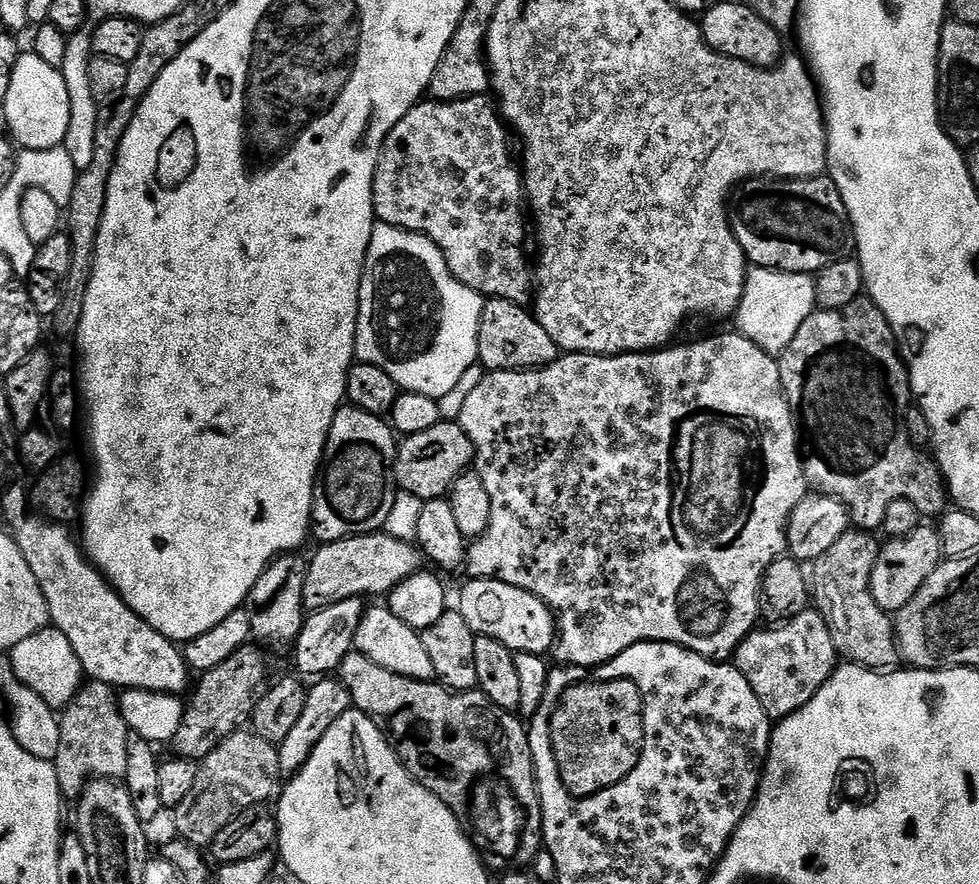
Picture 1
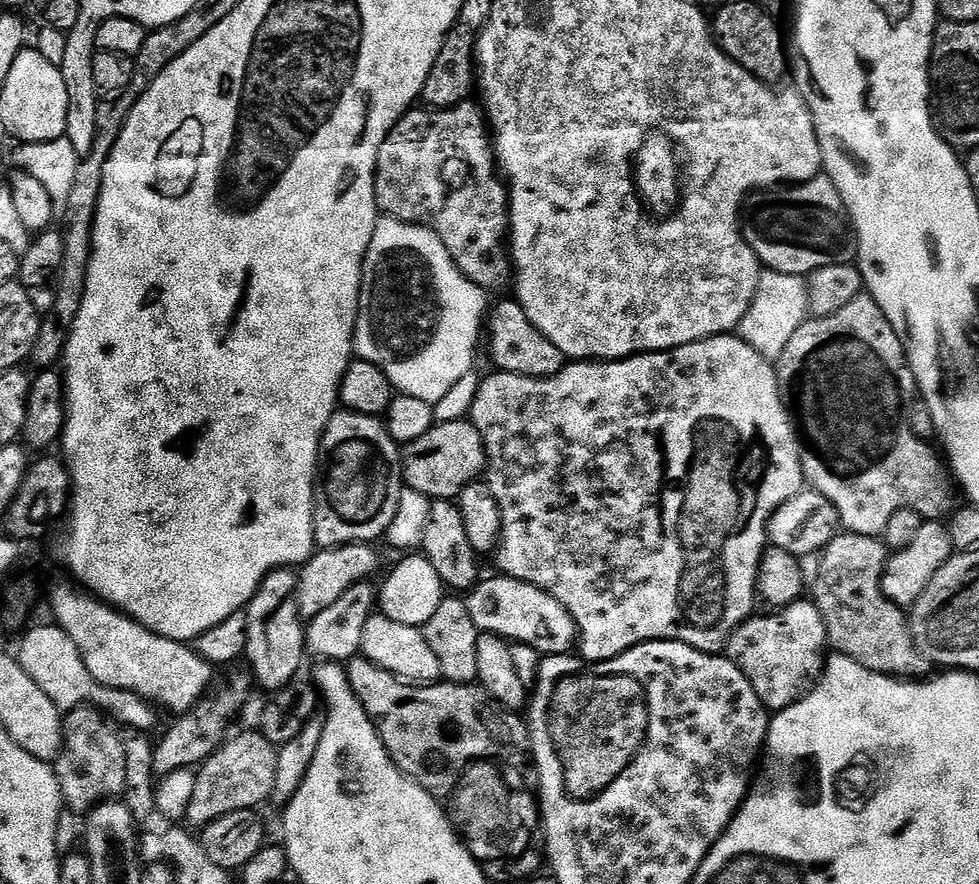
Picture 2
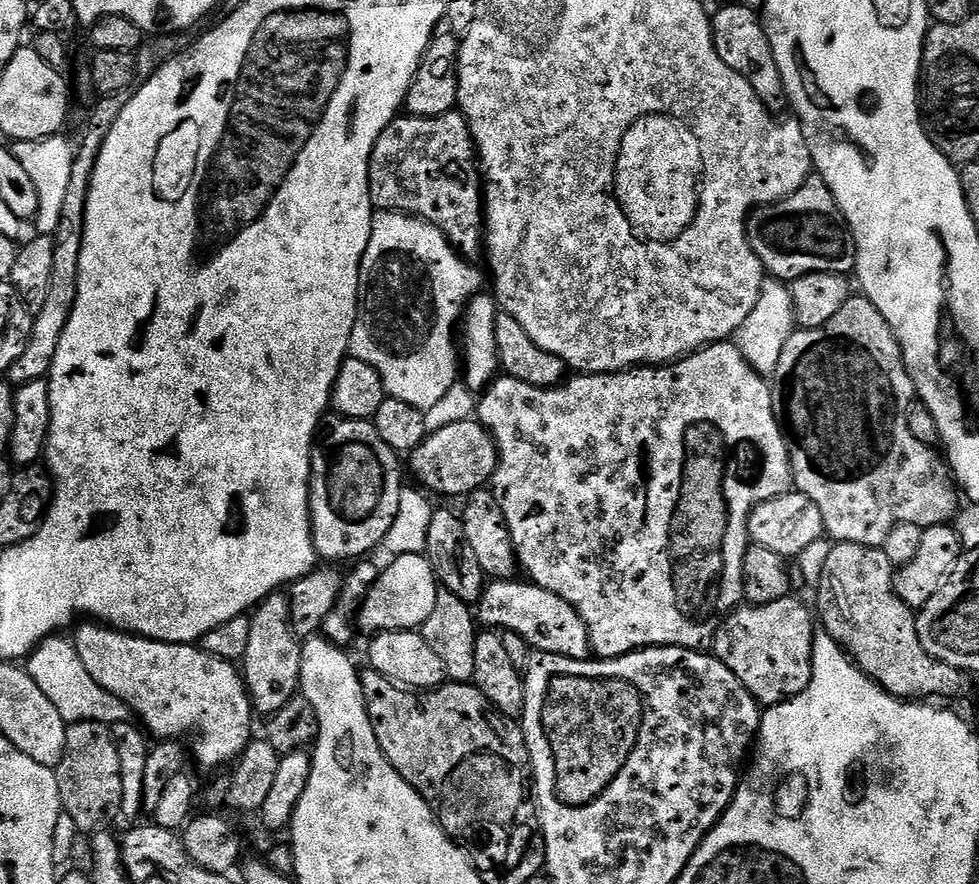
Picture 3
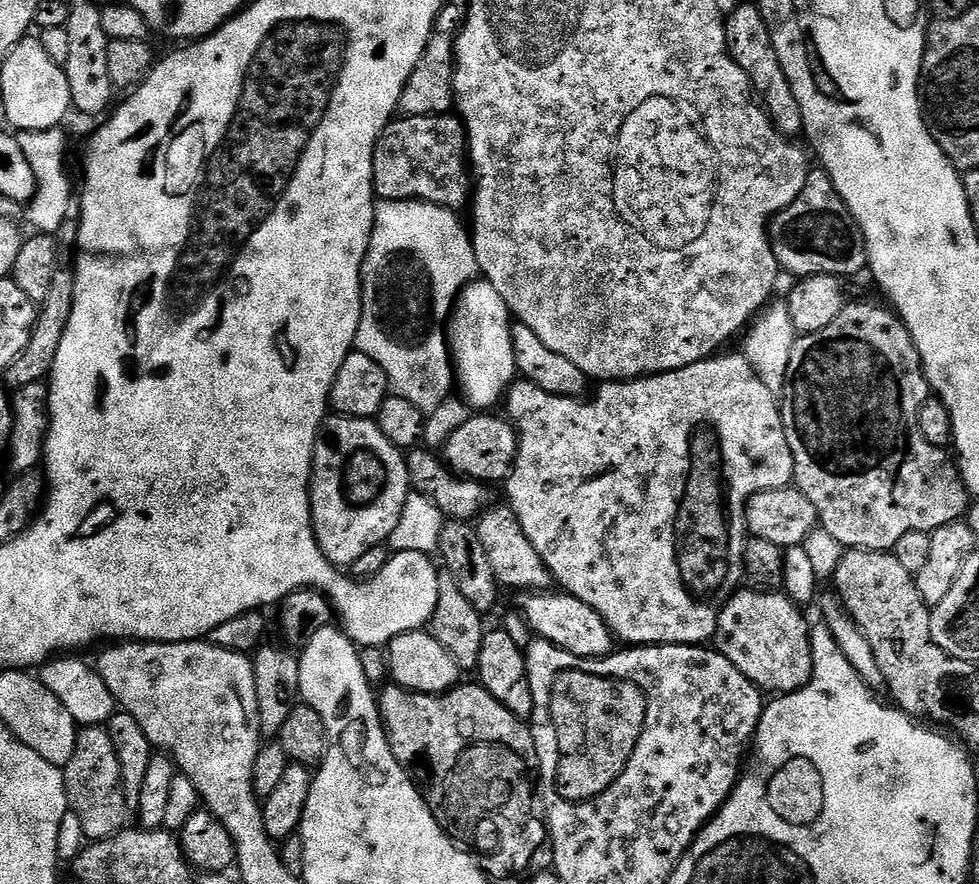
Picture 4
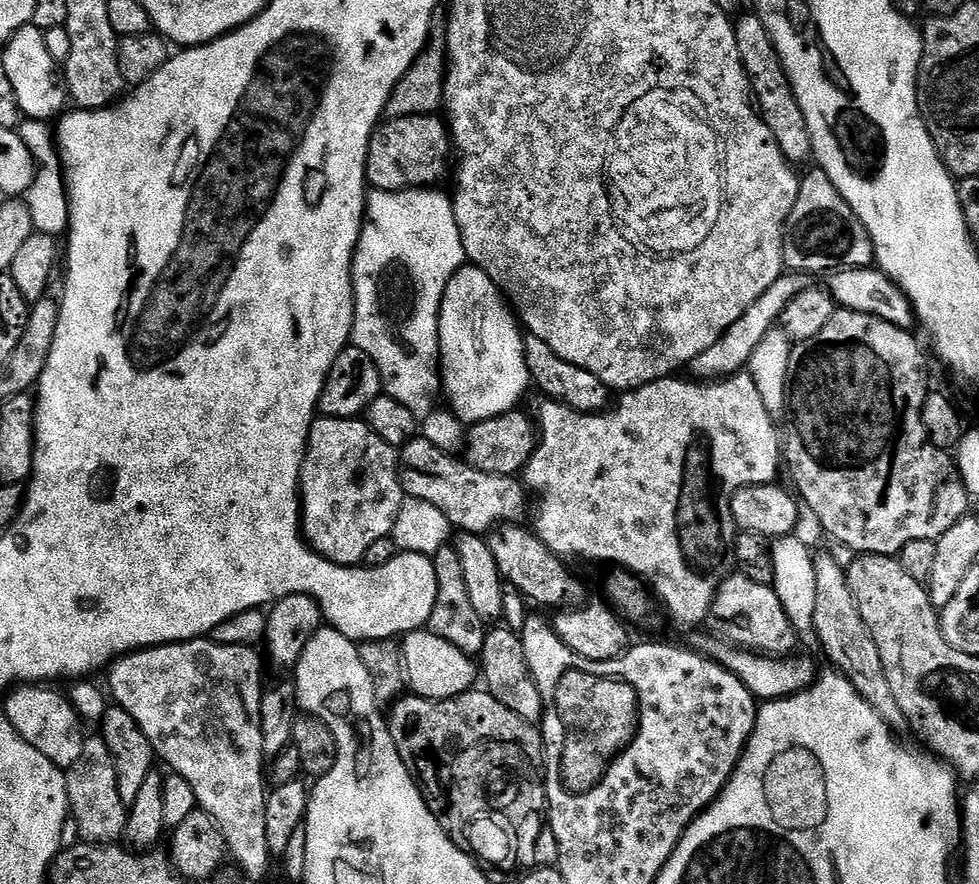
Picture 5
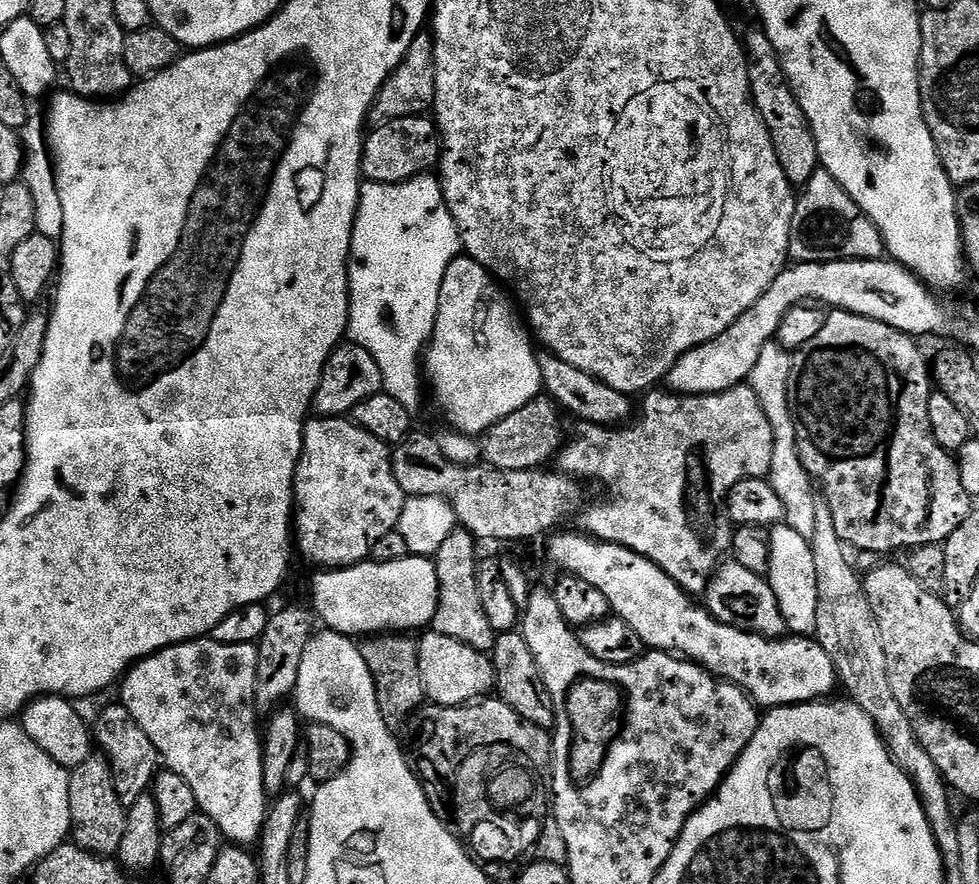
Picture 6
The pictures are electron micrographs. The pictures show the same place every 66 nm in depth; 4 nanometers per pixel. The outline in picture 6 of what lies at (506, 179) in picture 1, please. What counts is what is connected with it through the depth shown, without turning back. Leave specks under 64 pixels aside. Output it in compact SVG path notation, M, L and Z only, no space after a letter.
M427 115L394 118L385 124L375 125L365 135L364 148L360 152L360 174L365 181L374 184L401 184L415 176L431 173L440 163L440 150L440 131L436 128L435 119Z

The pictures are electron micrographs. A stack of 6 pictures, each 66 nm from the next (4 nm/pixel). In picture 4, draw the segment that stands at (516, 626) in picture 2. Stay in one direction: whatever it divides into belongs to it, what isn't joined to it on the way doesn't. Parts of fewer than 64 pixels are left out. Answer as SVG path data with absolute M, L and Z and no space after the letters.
M545 590L525 595L524 601L518 605L520 615L533 633L539 639L549 640L554 646L566 650L580 660L599 660L601 656L611 656L614 651L614 637L610 626L606 626L598 610L586 606L586 602L563 591L552 591Z

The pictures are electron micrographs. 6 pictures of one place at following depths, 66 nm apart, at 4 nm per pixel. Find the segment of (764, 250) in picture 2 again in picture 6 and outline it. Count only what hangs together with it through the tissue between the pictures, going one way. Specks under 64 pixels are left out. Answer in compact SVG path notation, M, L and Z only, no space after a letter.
M821 166L816 169L810 182L799 189L794 218L790 226L788 254L795 263L809 264L810 262L834 262L835 260L882 260L885 259L886 249L878 226L874 226L872 219L852 201L850 194L846 194L843 186Z

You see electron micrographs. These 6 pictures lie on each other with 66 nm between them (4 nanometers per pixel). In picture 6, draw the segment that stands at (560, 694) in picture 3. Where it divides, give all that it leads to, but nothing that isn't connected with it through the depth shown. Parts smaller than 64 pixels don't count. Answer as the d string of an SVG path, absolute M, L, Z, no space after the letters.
M598 678L580 680L567 695L565 715L571 723L572 746L568 755L568 769L576 783L587 783L601 768L608 746L619 731L624 708L623 693L615 684Z

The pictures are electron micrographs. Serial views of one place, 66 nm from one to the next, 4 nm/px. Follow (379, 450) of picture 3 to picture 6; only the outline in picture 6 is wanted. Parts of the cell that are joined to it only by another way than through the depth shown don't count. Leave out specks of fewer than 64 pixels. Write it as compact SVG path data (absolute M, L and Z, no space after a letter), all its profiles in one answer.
M312 418L304 425L304 445L292 487L294 497L294 548L320 570L354 568L365 563L374 542L397 531L406 499L392 469L392 453L374 434L362 430L348 418Z

